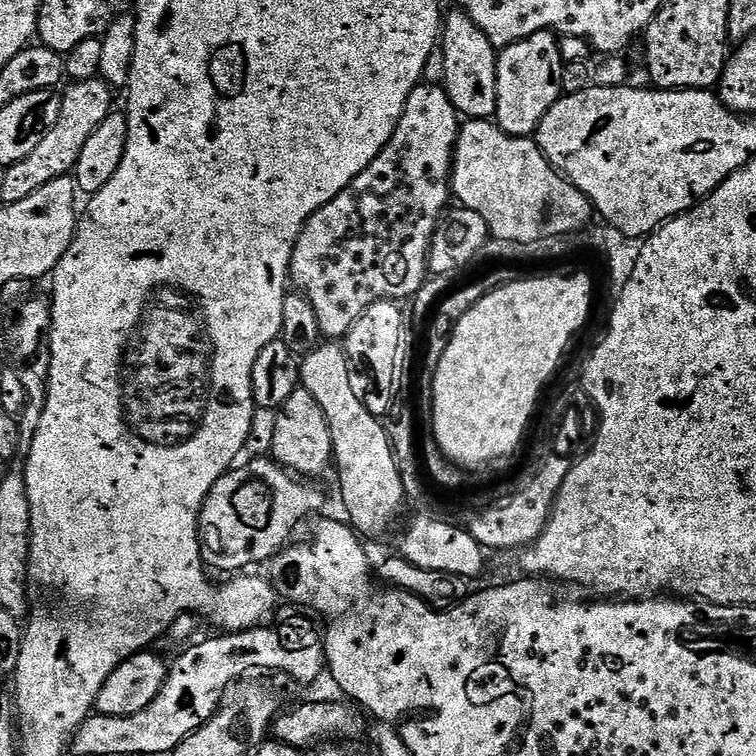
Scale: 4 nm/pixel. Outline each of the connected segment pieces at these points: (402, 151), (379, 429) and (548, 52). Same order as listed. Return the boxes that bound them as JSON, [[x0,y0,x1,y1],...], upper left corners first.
[[291,82,462,338],[300,342,406,540],[494,30,566,137]]

